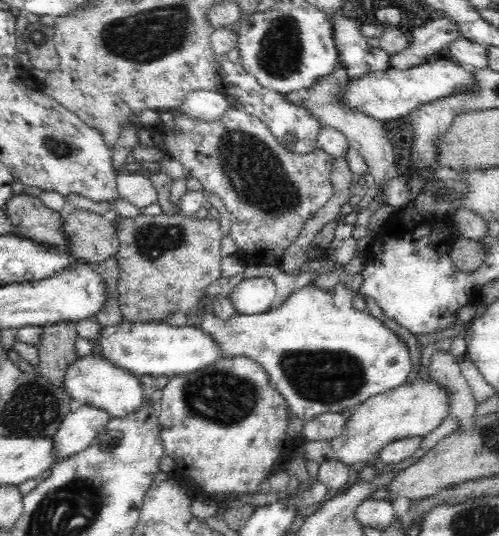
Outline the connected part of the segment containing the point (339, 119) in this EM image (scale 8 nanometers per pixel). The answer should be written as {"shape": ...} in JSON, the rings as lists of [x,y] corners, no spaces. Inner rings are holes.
{"shape":[[[337,65],[333,73],[322,77],[304,93],[305,96],[303,102],[300,103],[300,107],[305,109],[307,115],[316,118],[318,123],[324,124],[324,128],[336,129],[345,136],[349,147],[358,151],[365,159],[369,175],[380,186],[378,198],[383,200],[382,189],[386,187],[387,181],[390,181],[394,176],[398,176],[396,166],[394,166],[394,147],[392,147],[387,133],[383,129],[383,122],[366,116],[364,113],[359,113],[358,110],[354,110],[347,105],[346,85],[348,85],[346,71],[343,71],[342,67]]]}

